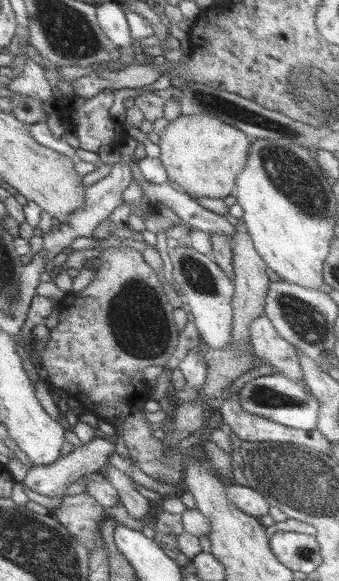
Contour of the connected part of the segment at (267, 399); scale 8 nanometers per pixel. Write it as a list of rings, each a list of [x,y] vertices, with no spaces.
[[[271,374],[250,380],[239,390],[239,402],[248,413],[268,418],[286,427],[312,431],[317,426],[320,402],[309,392],[304,382],[283,375]]]

